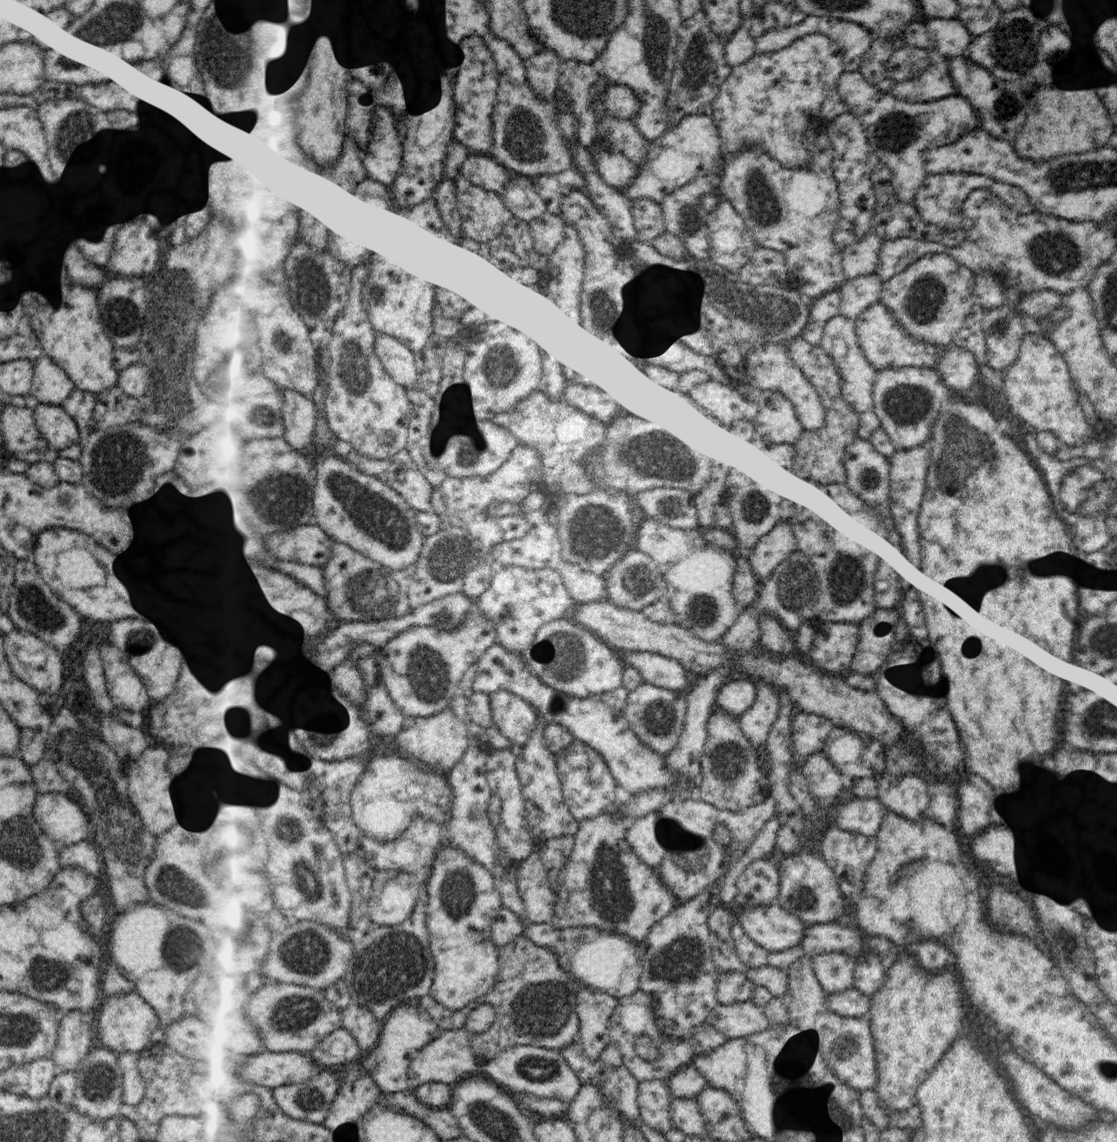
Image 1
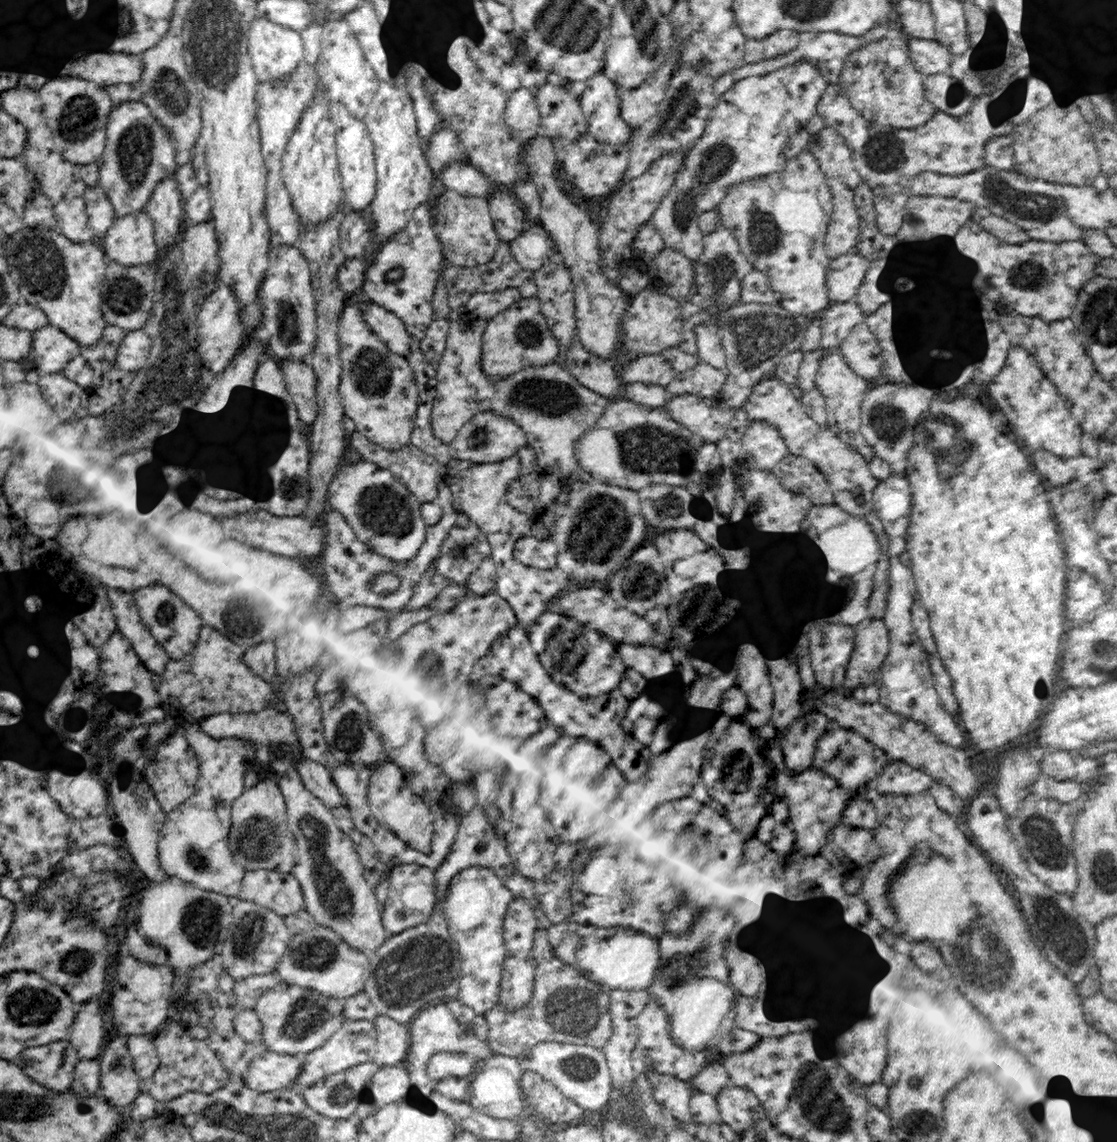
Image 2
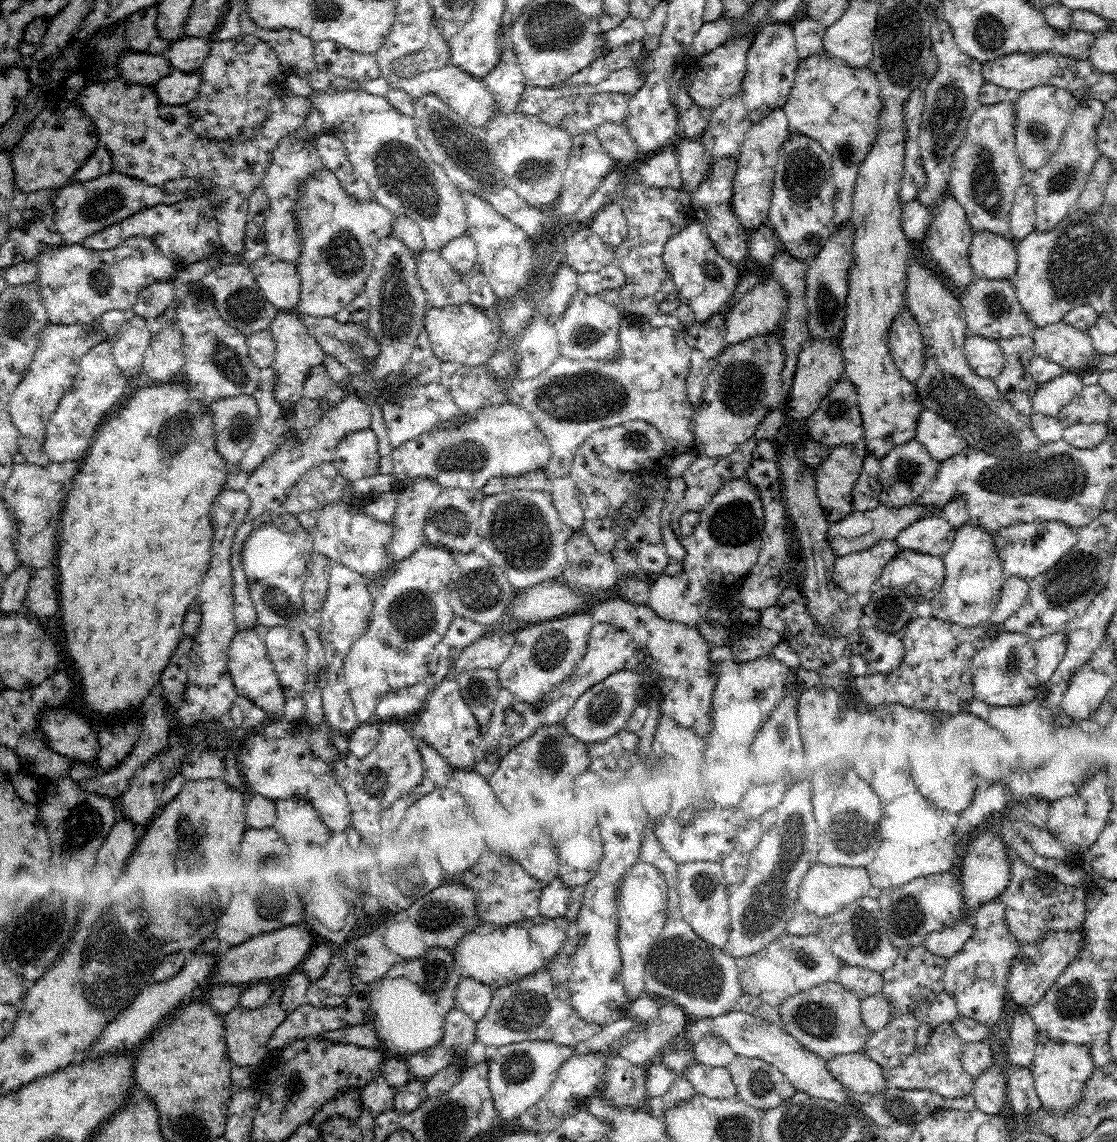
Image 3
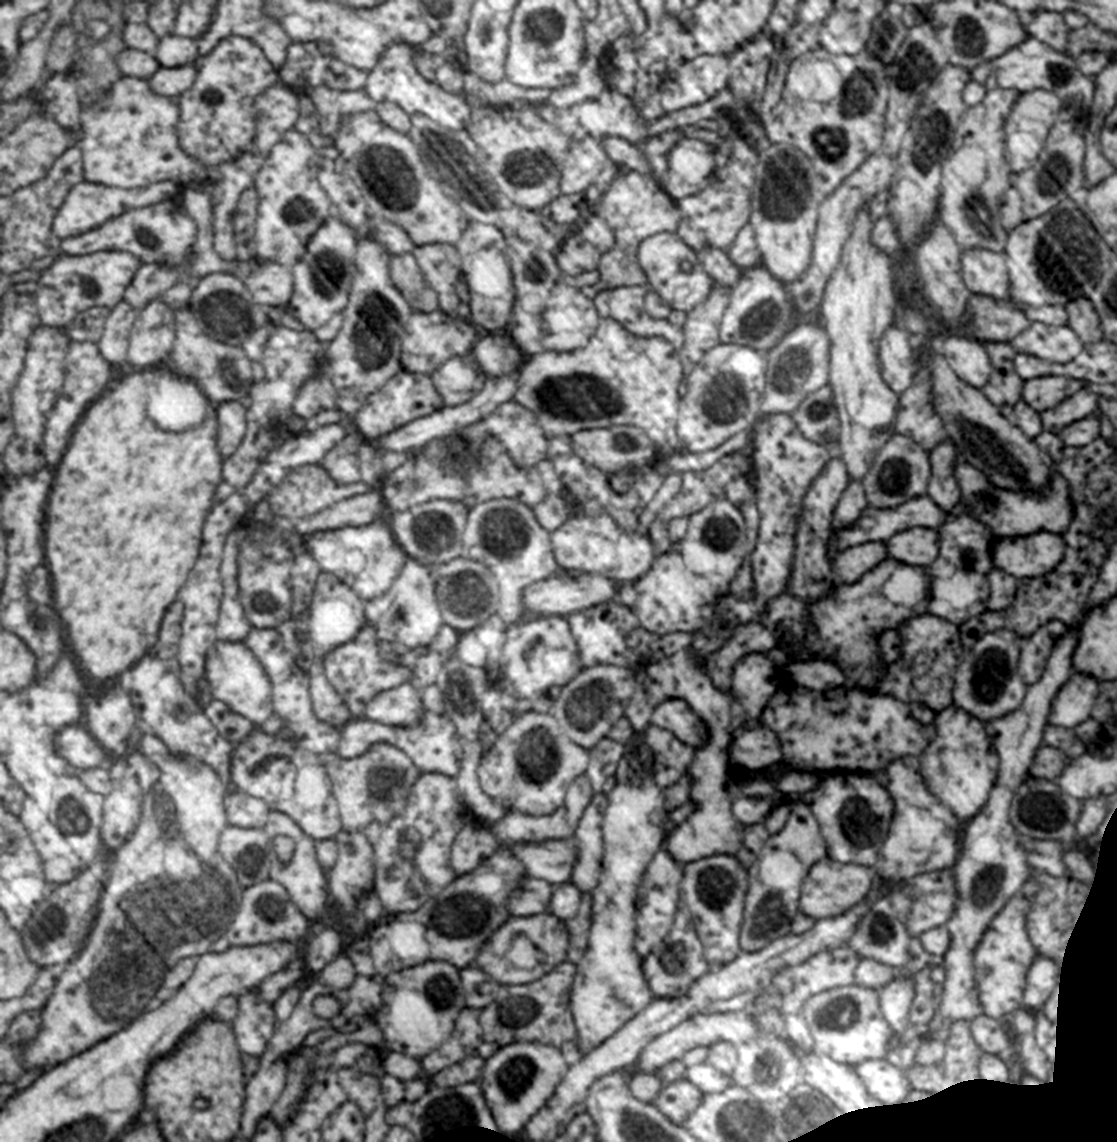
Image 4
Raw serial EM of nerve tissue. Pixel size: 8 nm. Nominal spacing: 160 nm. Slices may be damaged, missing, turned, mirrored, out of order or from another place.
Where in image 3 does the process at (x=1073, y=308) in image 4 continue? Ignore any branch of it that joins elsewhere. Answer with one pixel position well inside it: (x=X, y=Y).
(x=1105, y=340)

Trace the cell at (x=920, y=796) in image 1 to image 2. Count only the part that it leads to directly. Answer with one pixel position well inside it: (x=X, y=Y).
(x=900, y=778)

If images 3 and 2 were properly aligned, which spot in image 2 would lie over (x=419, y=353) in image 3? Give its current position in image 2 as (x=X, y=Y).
(x=701, y=349)

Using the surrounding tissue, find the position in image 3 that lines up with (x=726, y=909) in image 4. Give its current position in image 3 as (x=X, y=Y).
(x=715, y=910)

